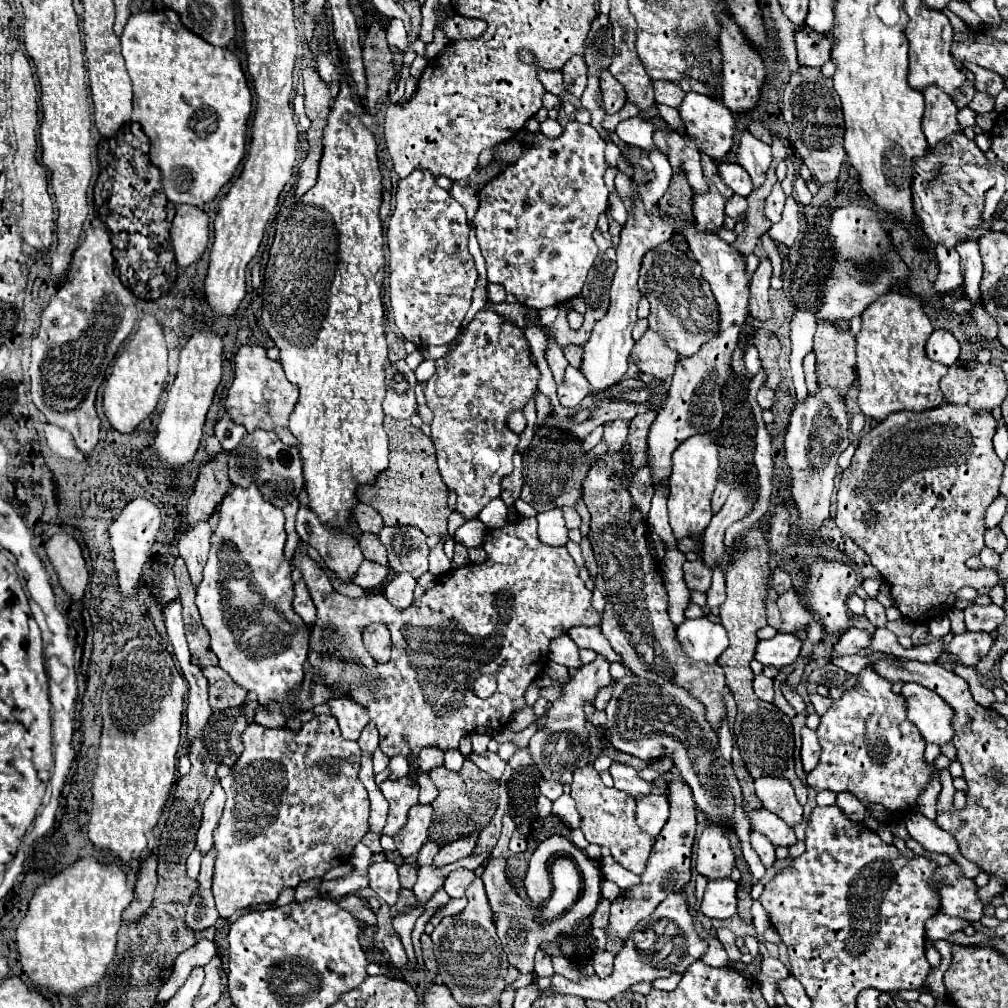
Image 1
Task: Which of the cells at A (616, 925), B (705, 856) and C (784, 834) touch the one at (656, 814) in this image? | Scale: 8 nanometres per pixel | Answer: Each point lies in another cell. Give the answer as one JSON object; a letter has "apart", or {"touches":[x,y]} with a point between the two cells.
{"A":{"touches":[668,815]},"B":"apart","C":"apart"}

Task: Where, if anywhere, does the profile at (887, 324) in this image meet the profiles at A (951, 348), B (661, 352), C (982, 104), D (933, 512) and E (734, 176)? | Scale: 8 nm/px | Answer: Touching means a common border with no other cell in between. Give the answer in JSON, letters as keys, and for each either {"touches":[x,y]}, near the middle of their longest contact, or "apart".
{"A":{"touches":[927,354]},"B":"apart","C":"apart","D":{"touches":[912,410]},"E":"apart"}

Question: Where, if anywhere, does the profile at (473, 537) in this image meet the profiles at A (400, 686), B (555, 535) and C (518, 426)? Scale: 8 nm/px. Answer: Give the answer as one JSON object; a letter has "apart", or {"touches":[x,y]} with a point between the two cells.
{"A":{"touches":[484,537]},"B":"apart","C":"apart"}

